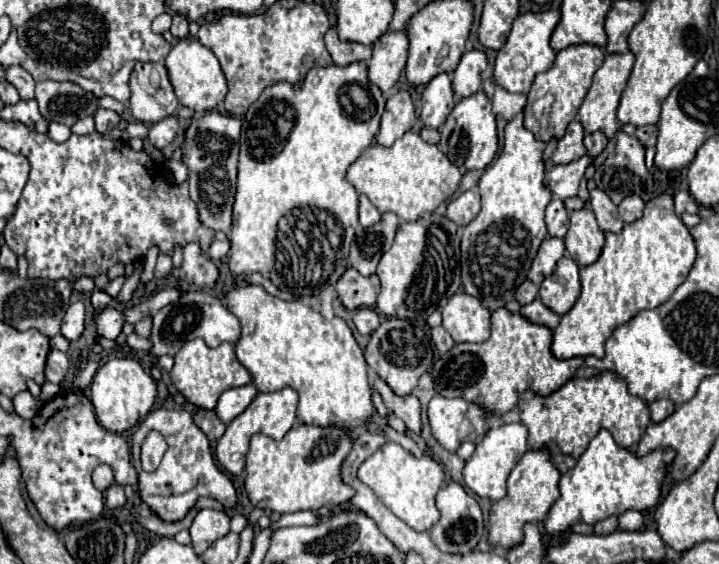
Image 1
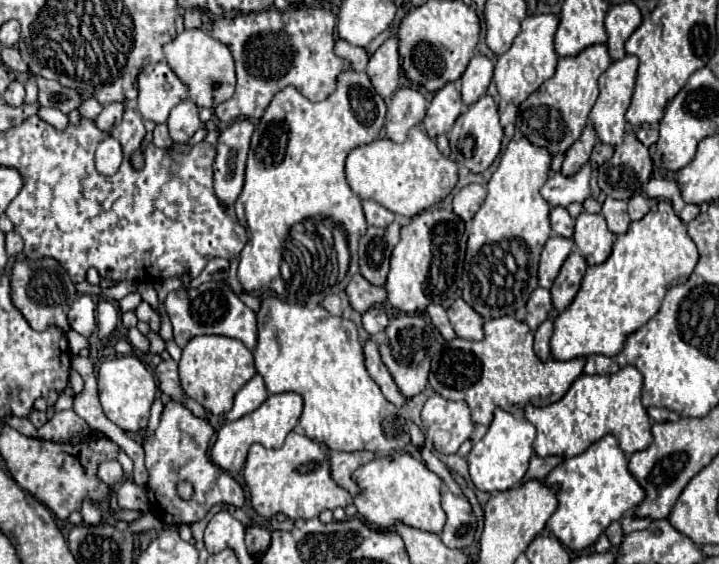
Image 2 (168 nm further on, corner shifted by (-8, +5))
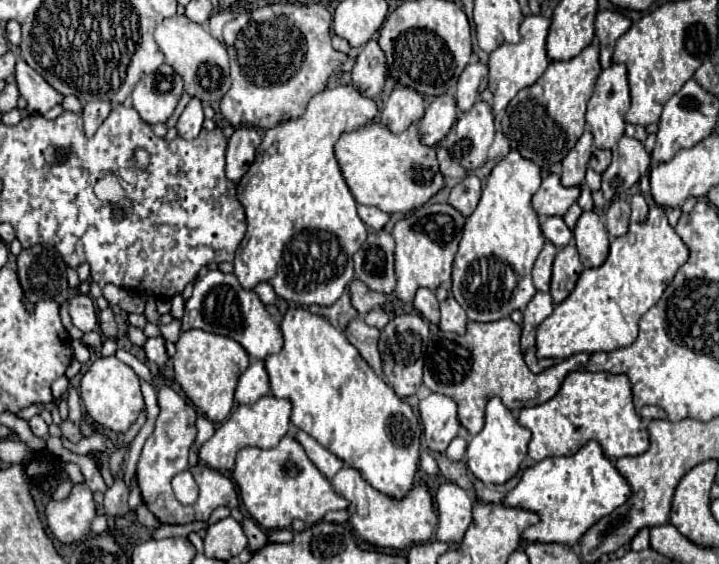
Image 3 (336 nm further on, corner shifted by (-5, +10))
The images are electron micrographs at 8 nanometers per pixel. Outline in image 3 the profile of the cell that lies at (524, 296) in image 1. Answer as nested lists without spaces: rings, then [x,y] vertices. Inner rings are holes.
[[[537,292],[533,296],[533,300],[527,304],[523,316],[523,332],[521,332],[521,350],[523,354],[533,346],[535,342],[535,330],[537,326],[553,312],[553,300],[549,294],[545,292]]]

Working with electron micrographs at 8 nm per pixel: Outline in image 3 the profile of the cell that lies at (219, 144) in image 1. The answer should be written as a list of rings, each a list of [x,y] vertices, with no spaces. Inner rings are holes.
[[[239,128],[229,140],[227,146],[227,168],[225,174],[229,180],[239,182],[255,160],[255,150],[259,148],[261,134],[255,128]]]

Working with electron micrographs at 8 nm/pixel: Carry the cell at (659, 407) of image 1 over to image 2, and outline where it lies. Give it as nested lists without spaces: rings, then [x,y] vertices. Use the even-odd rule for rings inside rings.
[[[650,407],[650,409],[648,409],[648,415],[650,415],[654,421],[658,421],[658,423],[662,423],[662,421],[676,421],[676,419],[680,417],[676,411],[670,411],[670,409],[666,409],[666,407]]]

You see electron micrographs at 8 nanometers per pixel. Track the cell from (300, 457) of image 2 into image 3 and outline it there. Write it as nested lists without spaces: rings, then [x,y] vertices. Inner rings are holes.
[[[285,436],[271,450],[251,446],[239,450],[233,480],[237,482],[239,496],[247,512],[265,530],[289,528],[297,518],[307,526],[313,526],[315,522],[321,522],[329,510],[341,510],[349,506],[349,502],[333,490],[331,482],[305,456],[305,450],[293,436]]]

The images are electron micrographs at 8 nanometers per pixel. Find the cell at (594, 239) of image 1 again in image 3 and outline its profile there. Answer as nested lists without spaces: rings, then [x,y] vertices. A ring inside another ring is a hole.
[[[583,212],[573,230],[579,256],[585,268],[597,268],[609,254],[609,234],[595,212]]]

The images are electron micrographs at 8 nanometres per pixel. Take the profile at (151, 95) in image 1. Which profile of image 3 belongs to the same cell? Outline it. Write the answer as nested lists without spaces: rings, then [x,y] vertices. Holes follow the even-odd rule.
[[[161,64],[155,72],[147,74],[135,86],[131,98],[133,98],[133,108],[139,112],[141,120],[147,124],[157,124],[157,122],[167,122],[171,118],[181,94],[183,94],[183,78],[169,64]]]

